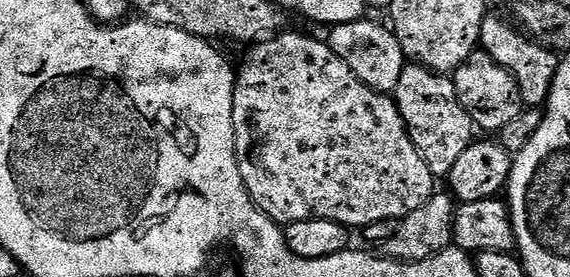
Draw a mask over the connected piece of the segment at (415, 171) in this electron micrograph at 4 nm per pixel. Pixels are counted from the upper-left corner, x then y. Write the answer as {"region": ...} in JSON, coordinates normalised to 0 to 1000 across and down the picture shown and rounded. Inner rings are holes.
{"region":[[[491,112],[453,155],[439,166],[440,195],[426,220],[426,238],[418,238],[412,282],[412,487],[416,498],[416,549],[419,599],[423,603],[423,646],[426,671],[433,679],[433,700],[440,726],[463,776],[491,816],[502,819],[523,798],[542,791],[577,791],[584,805],[607,812],[611,830],[630,834],[647,805],[661,805],[668,791],[689,791],[700,798],[732,762],[732,747],[744,740],[765,693],[767,643],[753,617],[746,574],[735,556],[735,534],[725,516],[725,502],[714,469],[714,448],[707,440],[704,401],[693,379],[691,347],[677,336],[663,336],[651,321],[625,271],[602,220],[598,199],[591,199],[572,144],[558,148],[539,119],[504,119]]]}

